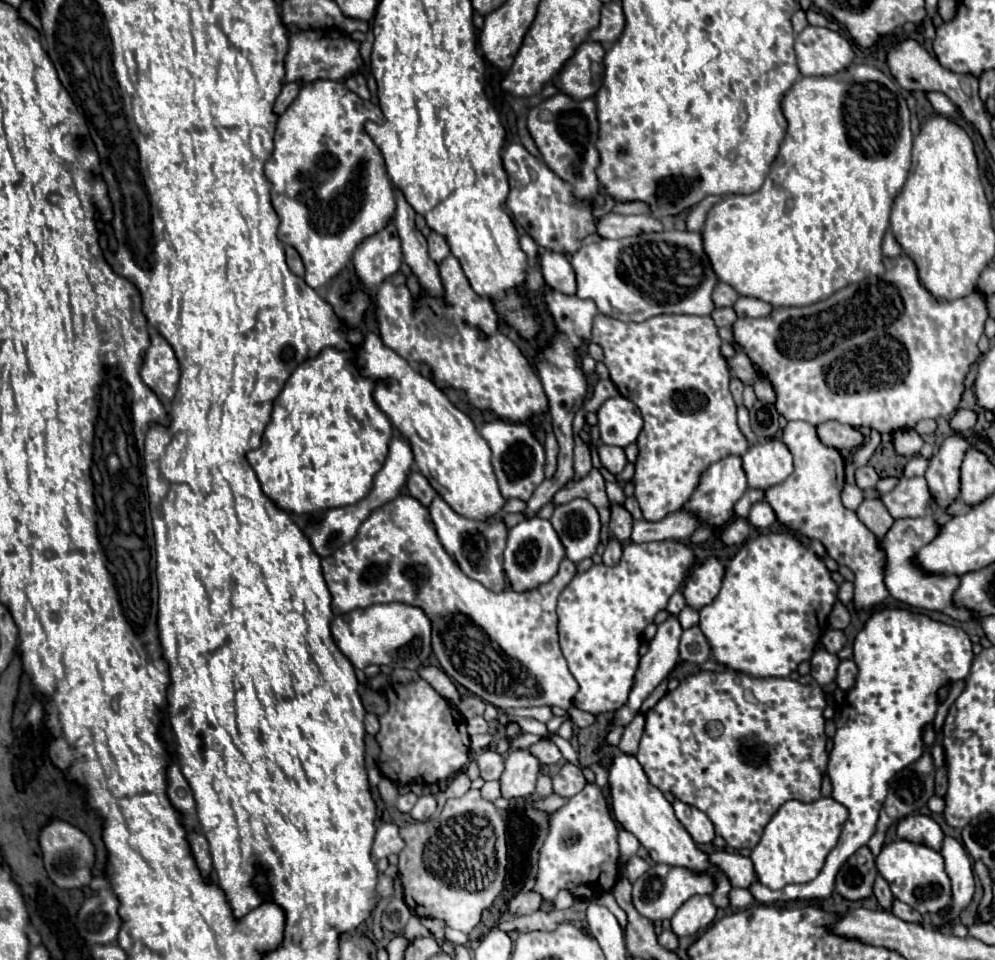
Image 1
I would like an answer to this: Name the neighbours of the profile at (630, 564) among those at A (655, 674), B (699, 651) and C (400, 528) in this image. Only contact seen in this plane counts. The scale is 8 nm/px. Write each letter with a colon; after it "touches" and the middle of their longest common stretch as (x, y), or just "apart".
A: touches (633, 684)
B: apart
C: touches (558, 640)

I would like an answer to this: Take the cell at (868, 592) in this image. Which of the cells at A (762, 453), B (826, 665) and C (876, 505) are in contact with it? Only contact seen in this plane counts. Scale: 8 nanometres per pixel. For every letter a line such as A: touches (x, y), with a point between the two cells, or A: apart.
A: touches (792, 460)
B: apart
C: touches (866, 526)

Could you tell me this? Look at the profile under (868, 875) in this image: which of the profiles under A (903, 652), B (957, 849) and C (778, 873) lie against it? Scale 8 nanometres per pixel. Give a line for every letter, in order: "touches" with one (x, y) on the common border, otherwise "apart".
A: touches (843, 864)
B: apart
C: apart

